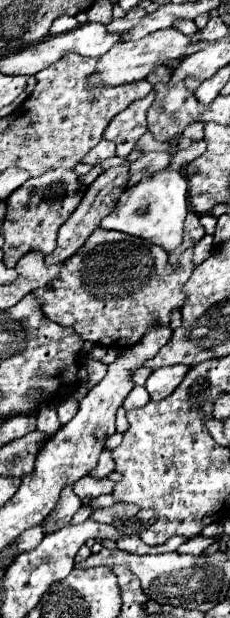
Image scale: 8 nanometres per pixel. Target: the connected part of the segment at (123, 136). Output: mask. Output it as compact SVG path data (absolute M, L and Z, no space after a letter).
M151 91L145 99L135 101L133 105L129 105L129 109L121 111L105 129L103 137L117 145L117 157L127 157L137 145L139 137L147 131L145 113L151 107L153 99L155 99L155 93Z

